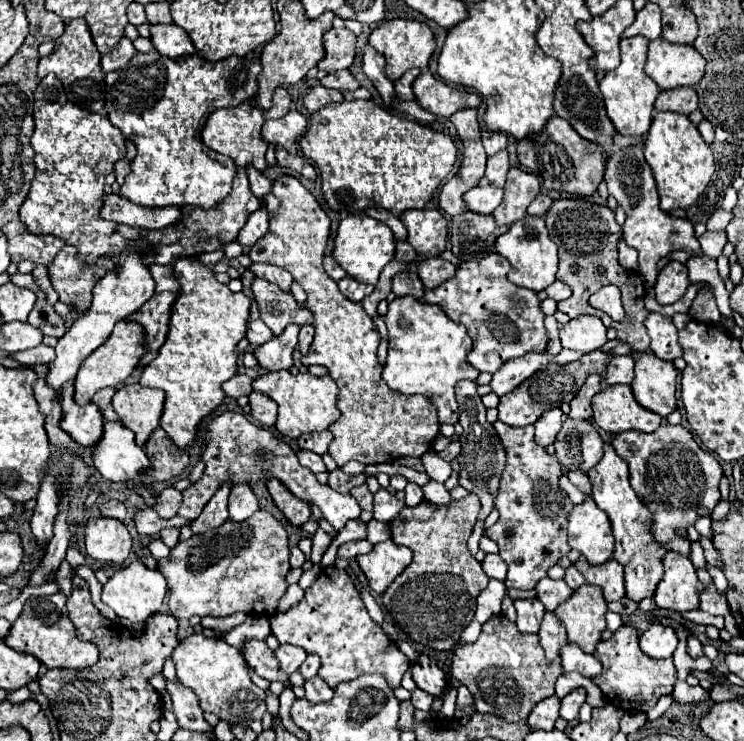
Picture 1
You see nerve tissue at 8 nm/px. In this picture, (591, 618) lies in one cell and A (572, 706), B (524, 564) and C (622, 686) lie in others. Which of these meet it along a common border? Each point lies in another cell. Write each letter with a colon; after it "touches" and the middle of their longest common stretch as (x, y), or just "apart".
A: apart
B: apart
C: touches (596, 647)

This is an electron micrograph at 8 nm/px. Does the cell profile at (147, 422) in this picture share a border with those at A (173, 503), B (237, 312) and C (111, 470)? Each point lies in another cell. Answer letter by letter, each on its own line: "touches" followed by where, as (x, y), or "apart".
A: apart
B: touches (164, 398)
C: touches (131, 431)

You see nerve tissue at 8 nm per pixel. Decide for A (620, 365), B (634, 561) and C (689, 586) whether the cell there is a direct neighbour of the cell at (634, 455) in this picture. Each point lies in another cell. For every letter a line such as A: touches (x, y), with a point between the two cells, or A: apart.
A: apart
B: touches (639, 497)
C: touches (679, 552)

